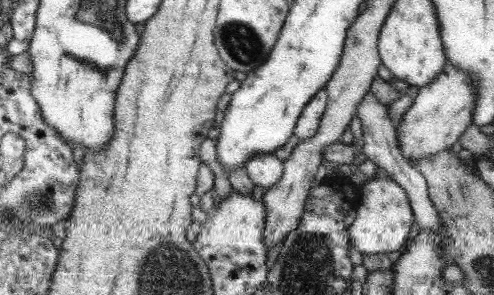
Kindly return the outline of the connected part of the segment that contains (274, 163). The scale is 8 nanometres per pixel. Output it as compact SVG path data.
M272 153L253 156L243 164L246 176L251 179L254 186L268 190L280 180L283 173L283 162Z

